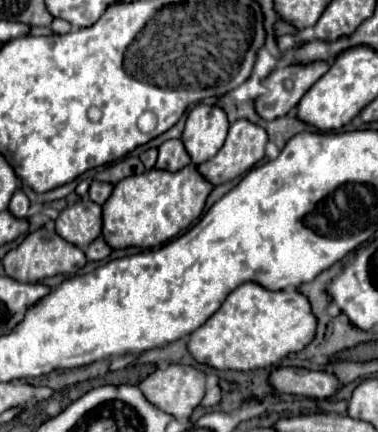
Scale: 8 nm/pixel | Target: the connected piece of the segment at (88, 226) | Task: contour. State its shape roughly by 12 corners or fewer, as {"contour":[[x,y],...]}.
{"contour":[[81,200],[55,220],[63,240],[85,250],[101,236],[101,206]]}

